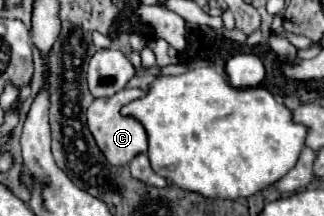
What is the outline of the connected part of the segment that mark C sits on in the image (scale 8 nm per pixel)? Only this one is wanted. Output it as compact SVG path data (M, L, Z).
M123 88L121 92L115 92L111 98L95 98L91 102L91 106L87 108L87 126L89 126L89 130L91 130L91 134L93 134L95 142L97 142L97 146L105 154L105 158L111 164L115 164L115 166L127 164L137 154L147 152L147 134L145 134L145 128L135 118L127 118L127 116L119 114L119 110L125 104L129 104L135 98L141 98L143 94L145 94L143 90Z

